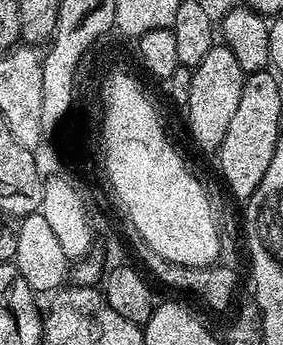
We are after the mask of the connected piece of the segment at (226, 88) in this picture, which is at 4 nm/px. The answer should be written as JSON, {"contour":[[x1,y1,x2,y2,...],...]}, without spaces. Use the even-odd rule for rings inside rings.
{"contour":[[222,45,211,47,209,53,205,53,205,58,194,67,185,112,191,139,201,150,218,152,221,141,225,141,229,121,233,121,233,112,241,102,244,78,245,72,241,65,237,65,237,57,233,57,233,53,229,53,229,49]]}

